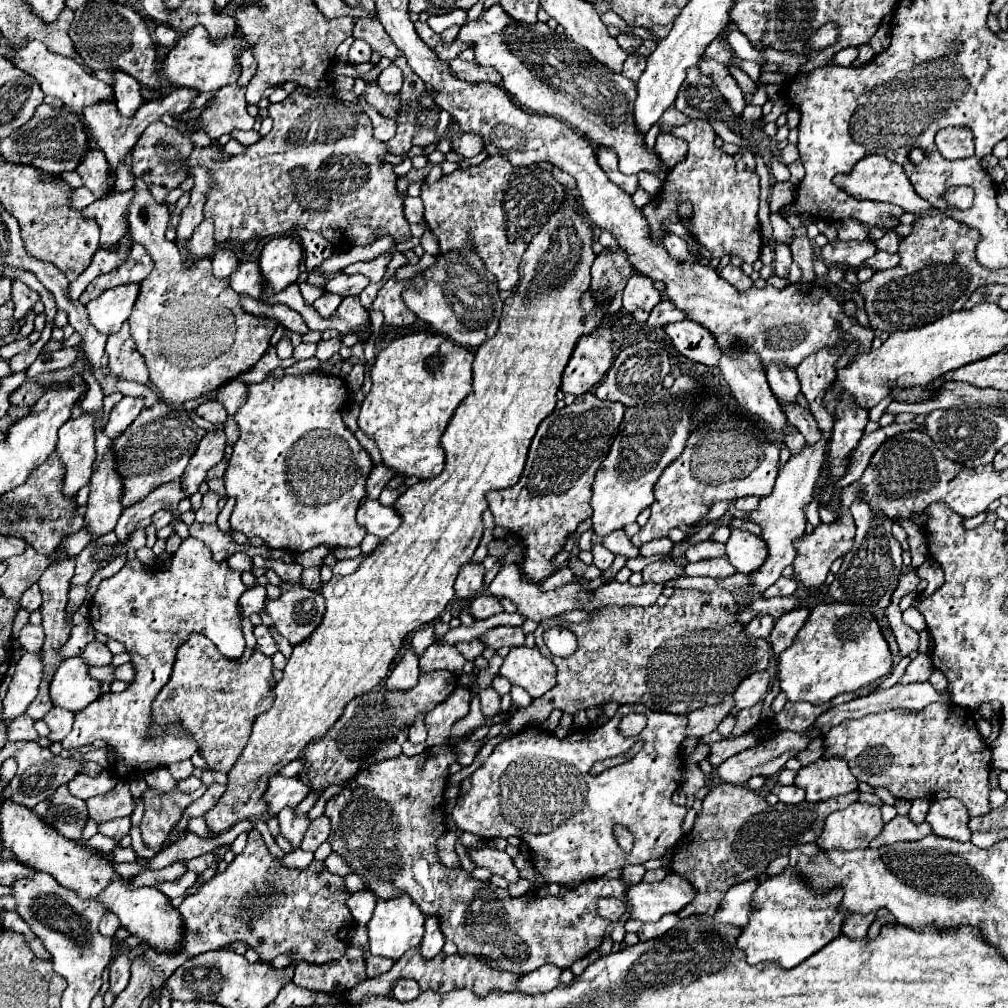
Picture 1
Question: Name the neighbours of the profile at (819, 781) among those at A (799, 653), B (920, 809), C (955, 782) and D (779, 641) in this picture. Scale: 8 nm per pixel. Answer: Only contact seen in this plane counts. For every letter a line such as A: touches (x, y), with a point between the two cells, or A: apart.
A: apart
B: apart
C: touches (846, 762)
D: apart

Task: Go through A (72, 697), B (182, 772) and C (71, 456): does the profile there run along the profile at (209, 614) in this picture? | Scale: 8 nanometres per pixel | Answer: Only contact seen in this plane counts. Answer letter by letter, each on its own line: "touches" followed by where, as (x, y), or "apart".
A: touches (88, 704)
B: touches (178, 761)
C: apart

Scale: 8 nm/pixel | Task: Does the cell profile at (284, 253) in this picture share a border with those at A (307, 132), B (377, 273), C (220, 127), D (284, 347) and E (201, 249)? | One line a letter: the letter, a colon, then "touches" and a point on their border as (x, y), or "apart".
A: touches (284, 236)
B: apart
C: apart
D: apart
E: apart

